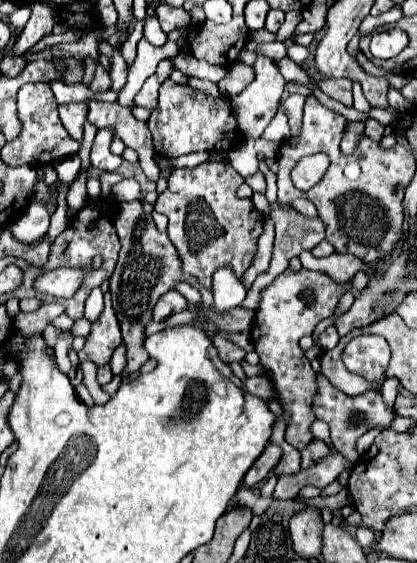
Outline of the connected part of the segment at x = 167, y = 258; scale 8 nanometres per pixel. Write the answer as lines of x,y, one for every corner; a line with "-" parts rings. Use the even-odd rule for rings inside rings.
130,201
130,203
120,203
118,213
116,213
116,221
114,221
116,233
120,237
120,257
116,263
116,269
110,277
110,293
112,293
112,307
116,311
116,317
120,321
120,329
122,329
122,339
126,343
126,357
128,357
128,365
124,369
124,377
128,377
128,373
132,371
140,371
140,367
150,359
146,349
144,349
144,327
148,325
148,321
152,319
152,309
156,305
156,301
168,293
170,289
176,287
176,283
186,281
192,287
196,287
202,293
202,303
209,319
220,329
220,334
230,340
233,332
250,331
255,319
255,311
250,309
234,308
222,315
216,315
211,311
213,297
208,289
204,289
198,279
186,275
182,271
182,261
178,259
178,251
172,245
170,237
162,231
156,229
152,215
146,215
142,211
142,203
140,201

